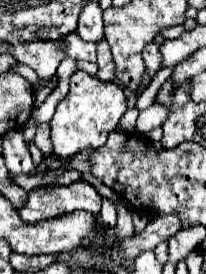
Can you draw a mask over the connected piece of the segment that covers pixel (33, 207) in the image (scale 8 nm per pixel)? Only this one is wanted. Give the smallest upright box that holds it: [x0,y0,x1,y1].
[20,182,102,224]

